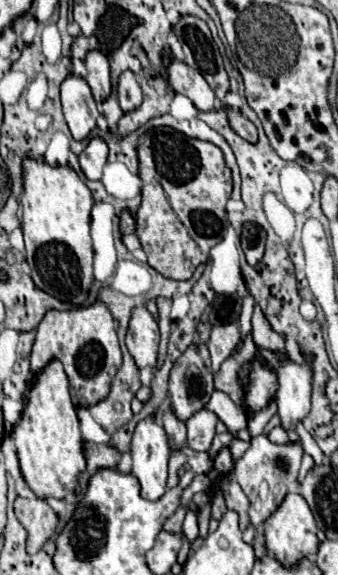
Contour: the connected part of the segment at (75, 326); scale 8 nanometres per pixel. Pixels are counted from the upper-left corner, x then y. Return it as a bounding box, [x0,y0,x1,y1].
[30,301,122,407]

